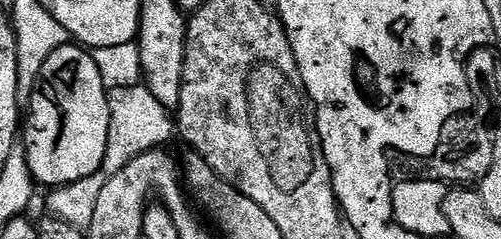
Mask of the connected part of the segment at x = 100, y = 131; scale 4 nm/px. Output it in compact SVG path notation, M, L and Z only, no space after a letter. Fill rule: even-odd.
M69 43L53 51L49 59L45 59L45 67L41 67L41 75L29 98L31 110L28 113L26 110L25 124L21 129L21 147L27 152L29 171L40 186L58 187L77 183L93 175L101 167L109 143L107 91L95 58L86 48Z

